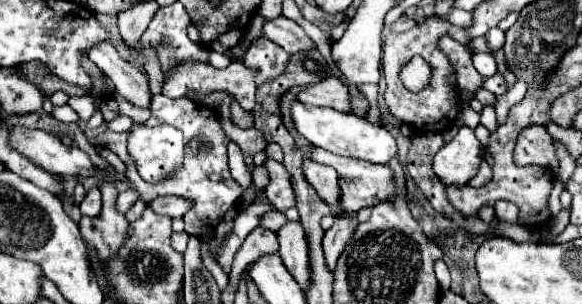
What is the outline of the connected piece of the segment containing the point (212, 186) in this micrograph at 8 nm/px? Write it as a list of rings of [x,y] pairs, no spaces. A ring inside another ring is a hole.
[[[155,94],[151,100],[151,118],[145,122],[145,126],[154,127],[159,124],[171,124],[179,128],[185,134],[185,162],[183,168],[169,180],[161,184],[149,184],[139,178],[139,172],[135,168],[127,168],[127,180],[131,186],[139,192],[139,198],[143,202],[151,202],[157,196],[173,194],[173,196],[183,196],[195,202],[191,212],[185,214],[185,232],[195,234],[201,240],[207,240],[211,244],[211,252],[215,254],[217,244],[223,240],[223,236],[231,230],[233,218],[237,216],[237,202],[243,194],[243,188],[233,180],[227,164],[227,146],[229,146],[229,136],[225,134],[219,114],[209,108],[197,108],[195,102],[187,98],[167,98],[163,94]]]

